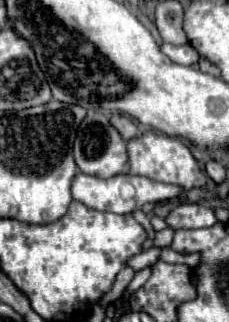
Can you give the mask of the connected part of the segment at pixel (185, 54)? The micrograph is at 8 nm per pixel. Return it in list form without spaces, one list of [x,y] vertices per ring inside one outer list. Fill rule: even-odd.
[[[162,44],[160,50],[164,50],[164,54],[174,60],[176,64],[186,64],[186,66],[192,66],[192,64],[198,64],[200,56],[198,52],[190,46],[190,44],[184,44],[184,46],[172,46],[172,44]]]

